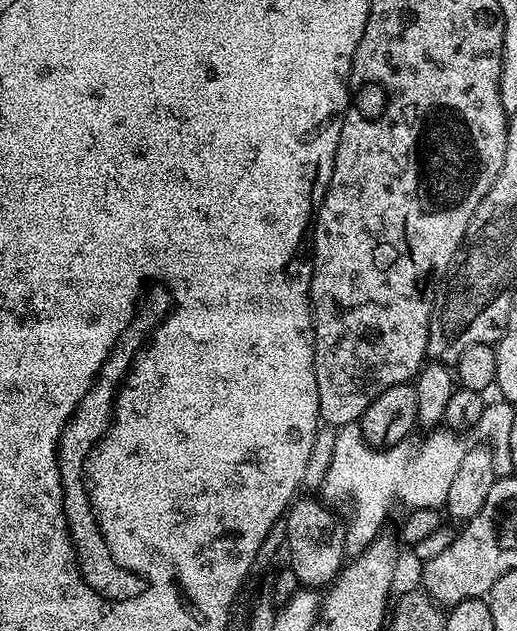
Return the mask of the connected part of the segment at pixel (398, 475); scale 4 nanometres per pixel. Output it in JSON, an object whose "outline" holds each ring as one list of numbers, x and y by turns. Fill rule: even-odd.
{"outline":[[356,425,341,427,335,435,332,460,324,475,324,487,330,498,341,499,352,510,344,527,344,549,352,557,366,550,376,536,385,530,384,522,396,499,401,499,408,509,443,508,448,502,454,473,458,473,466,450,466,444,460,440,463,438,451,429,429,430,417,451,407,451,404,445,387,449,374,448,365,441,364,434]]}

